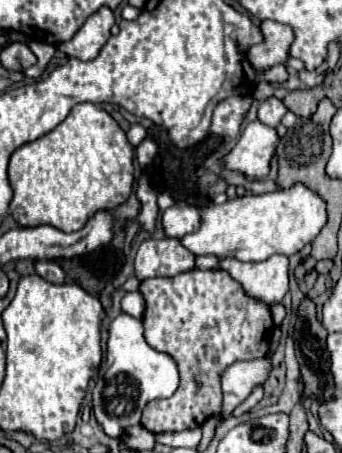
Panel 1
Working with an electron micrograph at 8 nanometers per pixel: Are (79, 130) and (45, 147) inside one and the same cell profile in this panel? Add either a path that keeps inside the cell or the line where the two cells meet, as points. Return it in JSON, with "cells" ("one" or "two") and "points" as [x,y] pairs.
{"cells":"one","points":[[83,139]]}

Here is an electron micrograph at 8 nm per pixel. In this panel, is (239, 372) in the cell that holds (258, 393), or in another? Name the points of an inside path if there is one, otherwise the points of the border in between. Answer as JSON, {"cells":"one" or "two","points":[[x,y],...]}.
{"cells":"two","points":[[231,416],[233,411],[238,406],[240,406],[248,398],[248,396],[250,396],[250,394],[255,390],[255,387],[263,385]]}

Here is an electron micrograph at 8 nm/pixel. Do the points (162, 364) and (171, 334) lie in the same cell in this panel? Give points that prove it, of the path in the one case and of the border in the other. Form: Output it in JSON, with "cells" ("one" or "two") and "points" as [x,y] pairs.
{"cells":"two","points":[[141,425],[142,414],[148,402],[158,398],[170,397],[179,386],[179,370],[176,361],[169,354],[152,348],[146,342],[142,319]]}

